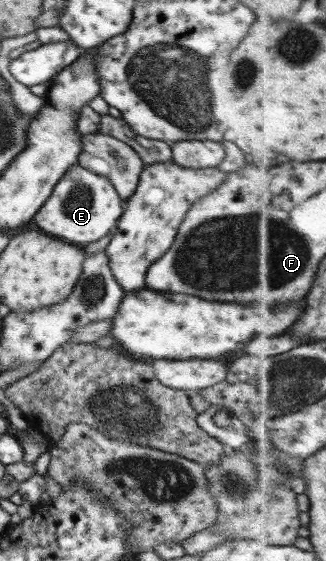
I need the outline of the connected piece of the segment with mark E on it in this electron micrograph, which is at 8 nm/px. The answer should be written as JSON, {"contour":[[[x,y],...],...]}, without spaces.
{"contour":[[[77,163],[71,165],[55,184],[48,199],[32,216],[37,228],[43,232],[79,244],[89,244],[107,235],[115,228],[123,205],[112,184],[104,177],[93,174]]]}

